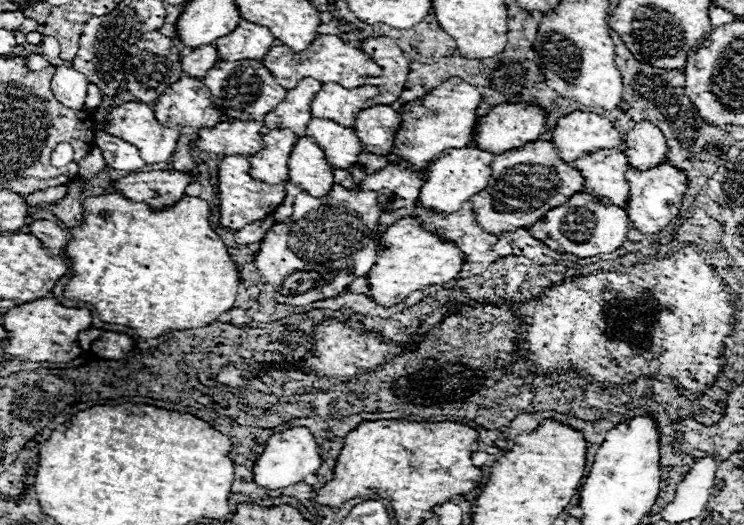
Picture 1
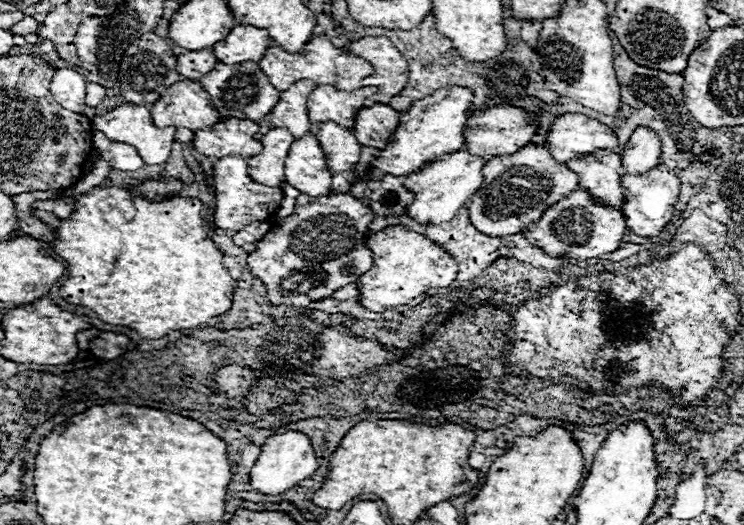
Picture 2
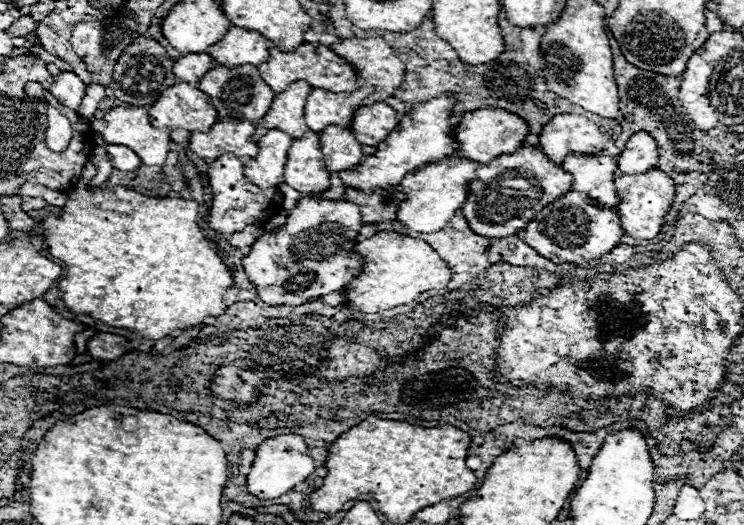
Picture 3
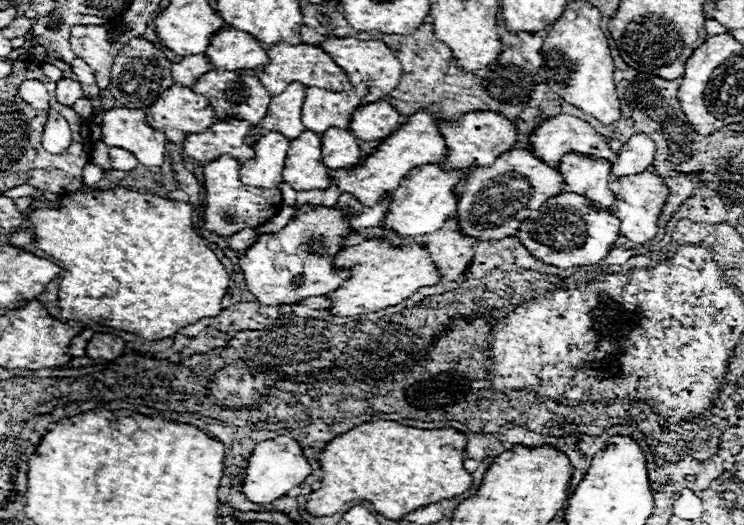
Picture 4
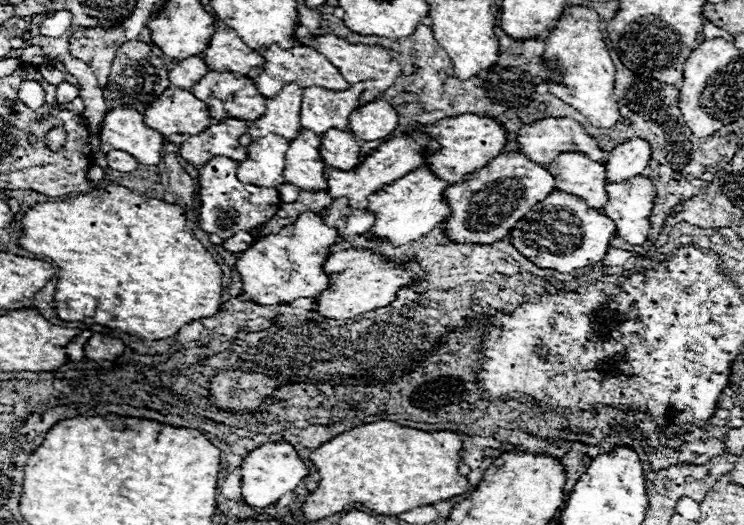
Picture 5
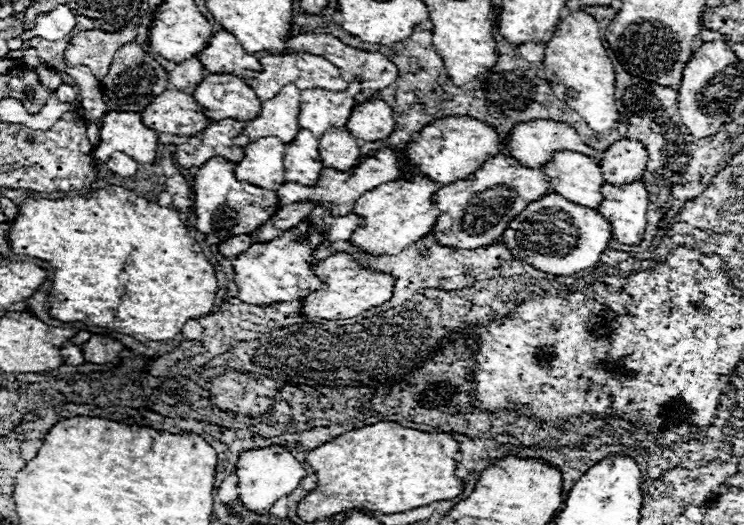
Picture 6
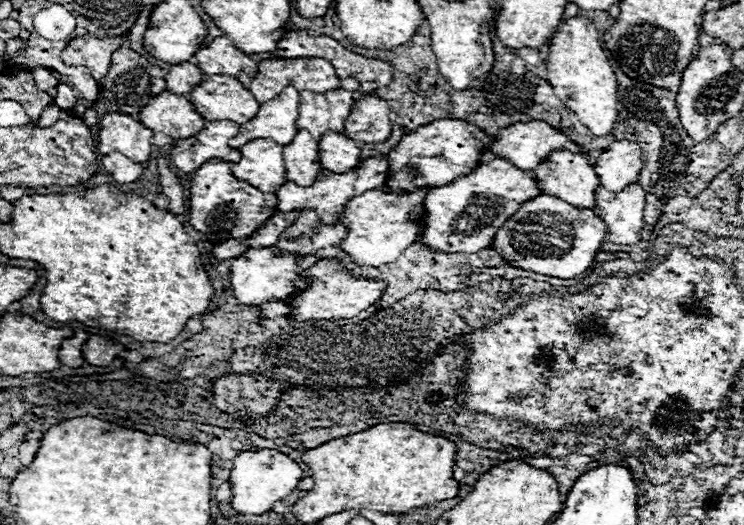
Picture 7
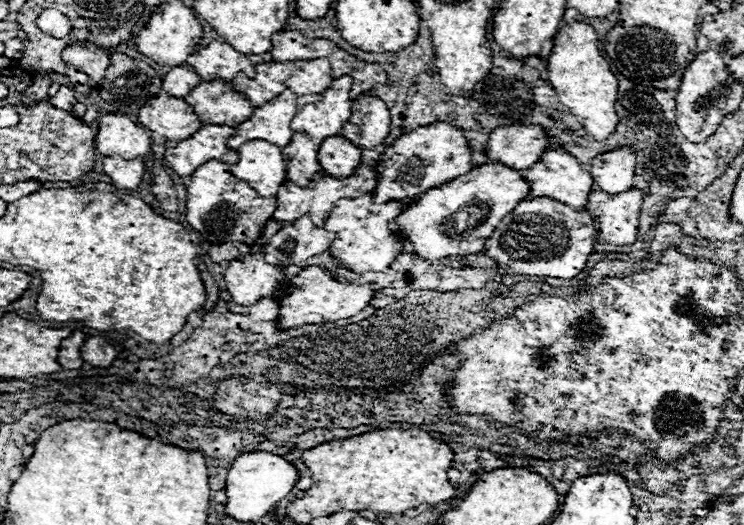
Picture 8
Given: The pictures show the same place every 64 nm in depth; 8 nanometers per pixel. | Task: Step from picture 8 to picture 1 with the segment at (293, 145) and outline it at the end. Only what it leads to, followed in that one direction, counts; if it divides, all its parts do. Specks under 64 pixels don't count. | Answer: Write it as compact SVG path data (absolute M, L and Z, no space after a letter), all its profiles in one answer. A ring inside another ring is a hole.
M302 136L296 142L296 148L292 148L292 156L288 160L290 168L290 180L294 186L306 190L308 194L320 198L326 196L332 186L334 186L334 174L330 164L320 164L320 154L322 162L326 162L324 152L318 148L312 138Z

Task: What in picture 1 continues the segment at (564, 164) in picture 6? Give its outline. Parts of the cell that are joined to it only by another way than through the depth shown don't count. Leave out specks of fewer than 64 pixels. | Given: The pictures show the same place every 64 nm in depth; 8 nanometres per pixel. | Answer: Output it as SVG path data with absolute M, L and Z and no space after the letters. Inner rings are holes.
M616 148L600 150L586 154L574 162L574 166L582 172L586 184L584 188L598 198L606 198L616 206L628 204L628 182L626 170L630 170L628 156Z

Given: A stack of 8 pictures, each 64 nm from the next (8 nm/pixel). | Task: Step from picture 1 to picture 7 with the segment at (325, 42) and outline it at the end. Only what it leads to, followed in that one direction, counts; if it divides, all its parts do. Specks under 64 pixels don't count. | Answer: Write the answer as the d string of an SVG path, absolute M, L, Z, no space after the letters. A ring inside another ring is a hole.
M298 58L298 60L262 60L258 62L258 74L248 76L240 74L238 80L254 94L254 98L264 104L266 100L272 100L276 94L280 94L286 86L294 86L298 92L310 90L310 92L326 92L332 88L340 88L340 78L336 76L334 66L324 58Z

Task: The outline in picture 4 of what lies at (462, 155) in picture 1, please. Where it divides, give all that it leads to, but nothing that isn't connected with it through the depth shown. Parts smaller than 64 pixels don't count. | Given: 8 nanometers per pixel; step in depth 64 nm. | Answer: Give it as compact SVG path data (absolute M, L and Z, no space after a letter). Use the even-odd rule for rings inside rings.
M426 164L414 168L404 176L400 186L392 190L392 206L384 220L384 228L396 230L400 236L416 236L416 234L432 234L444 226L444 222L456 216L458 196L454 194L454 186L460 178L464 178L466 170L444 170L440 164Z

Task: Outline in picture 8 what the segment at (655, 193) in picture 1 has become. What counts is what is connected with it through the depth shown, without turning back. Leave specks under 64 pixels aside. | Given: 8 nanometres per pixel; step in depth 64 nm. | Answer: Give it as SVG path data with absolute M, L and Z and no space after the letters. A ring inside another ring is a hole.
M630 188L628 192L608 194L602 190L590 192L586 210L592 212L600 226L598 242L614 246L630 246L636 242L638 218L642 208L642 192Z

